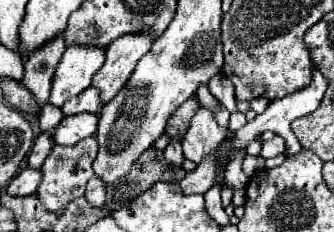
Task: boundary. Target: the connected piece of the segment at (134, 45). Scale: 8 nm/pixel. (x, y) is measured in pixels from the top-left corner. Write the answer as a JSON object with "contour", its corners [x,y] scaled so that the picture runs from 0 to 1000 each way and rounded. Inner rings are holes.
{"contour":[[[377,147],[317,207],[317,259],[275,336],[275,371],[299,397],[305,448],[329,440],[329,422],[383,353],[407,267],[449,216],[455,181],[461,164],[449,147]]]}

